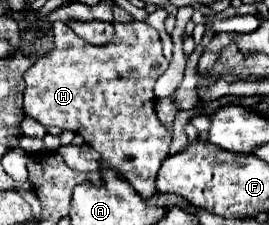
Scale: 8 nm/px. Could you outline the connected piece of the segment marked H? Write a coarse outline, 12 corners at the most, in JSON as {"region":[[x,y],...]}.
{"region":[[54,21],[24,113],[70,129],[142,197],[172,135],[154,111],[160,35],[108,45]]}

